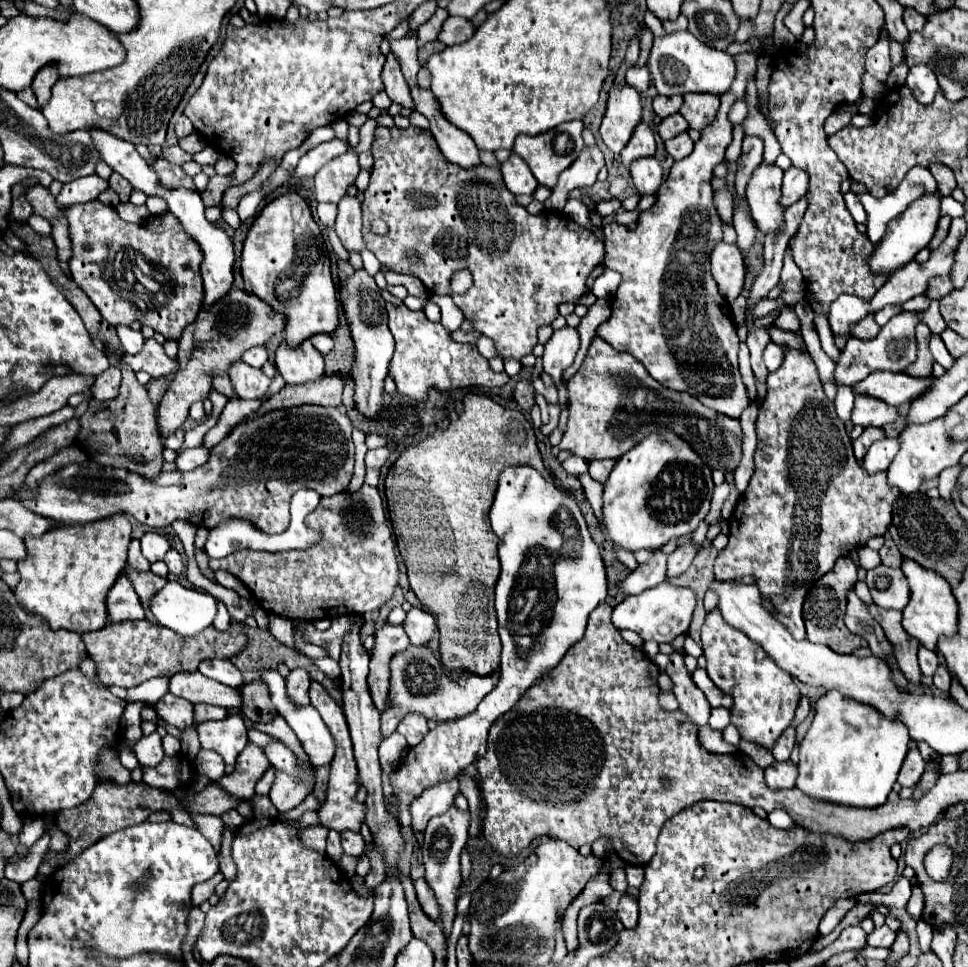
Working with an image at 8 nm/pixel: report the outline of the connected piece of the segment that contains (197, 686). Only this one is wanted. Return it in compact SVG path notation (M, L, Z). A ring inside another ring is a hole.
M184 672L170 678L170 692L174 696L190 696L184 698L192 704L204 702L214 704L222 708L240 708L242 706L242 694L236 688L224 686L212 678L202 676L200 672Z

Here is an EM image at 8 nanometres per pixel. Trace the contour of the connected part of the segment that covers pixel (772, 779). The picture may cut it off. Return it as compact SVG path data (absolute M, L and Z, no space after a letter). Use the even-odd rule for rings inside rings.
M792 760L772 762L766 768L766 784L772 790L778 790L778 788L794 788L796 778L798 778L798 766Z

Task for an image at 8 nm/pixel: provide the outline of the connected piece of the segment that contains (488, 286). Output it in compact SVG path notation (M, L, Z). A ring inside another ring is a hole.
M378 124L372 142L372 156L374 168L362 202L362 232L368 250L374 252L380 264L388 270L420 278L430 294L452 296L464 316L474 320L474 330L494 340L500 358L520 360L530 354L538 344L538 328L550 324L558 316L558 306L562 302L578 302L578 298L588 292L586 278L604 260L602 240L560 212L546 210L536 216L528 214L526 208L516 202L514 194L508 192L498 166L478 164L472 168L460 168L440 154L440 148L428 130L416 126L402 130ZM376 218L388 222L390 232L386 236L370 232L370 222ZM406 250L420 252L422 262L410 262L404 256ZM458 270L470 270L474 280L464 294L454 294L450 288L450 280Z

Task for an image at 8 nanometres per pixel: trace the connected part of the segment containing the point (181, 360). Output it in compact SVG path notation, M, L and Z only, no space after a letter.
M230 290L230 294L226 298L222 298L222 300L218 300L210 310L200 312L196 322L192 322L184 330L184 334L182 334L182 338L178 342L178 364L180 364L180 370L176 370L174 378L170 380L170 390L160 400L160 406L158 406L158 412L156 412L160 436L166 438L166 436L174 434L184 424L184 420L188 418L188 408L192 406L192 402L206 400L208 392L212 390L212 382L210 382L210 374L212 372L216 372L216 374L226 372L228 364L240 360L242 354L248 348L266 344L274 334L282 334L284 326L286 326L286 316L284 314L274 312L264 300L260 300L260 298L256 300L254 294L248 294L248 292L242 292L242 290Z

